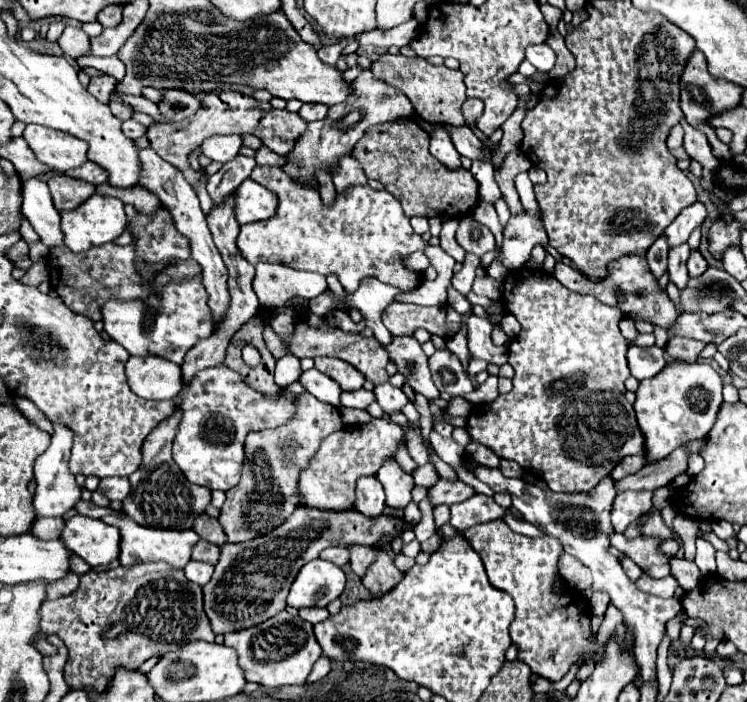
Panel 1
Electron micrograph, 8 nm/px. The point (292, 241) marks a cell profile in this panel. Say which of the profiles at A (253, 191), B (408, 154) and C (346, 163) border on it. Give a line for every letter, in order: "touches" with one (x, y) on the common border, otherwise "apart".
A: touches (275, 197)
B: touches (399, 201)
C: touches (352, 186)

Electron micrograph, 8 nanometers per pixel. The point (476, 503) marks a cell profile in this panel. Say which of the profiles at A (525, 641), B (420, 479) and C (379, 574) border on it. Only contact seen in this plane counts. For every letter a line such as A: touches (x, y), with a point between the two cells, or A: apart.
A: touches (482, 523)
B: apart
C: apart

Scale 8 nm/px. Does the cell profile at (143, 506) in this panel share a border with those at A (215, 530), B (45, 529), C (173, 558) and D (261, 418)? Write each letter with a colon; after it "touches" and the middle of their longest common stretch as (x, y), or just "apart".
A: touches (194, 518)
B: apart
C: touches (151, 526)
D: touches (174, 459)

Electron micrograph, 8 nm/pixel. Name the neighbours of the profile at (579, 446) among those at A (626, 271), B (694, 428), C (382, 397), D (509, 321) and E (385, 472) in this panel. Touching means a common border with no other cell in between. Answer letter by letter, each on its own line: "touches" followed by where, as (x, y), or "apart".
A: touches (588, 293)
B: touches (640, 430)
C: apart
D: touches (518, 322)
E: apart

